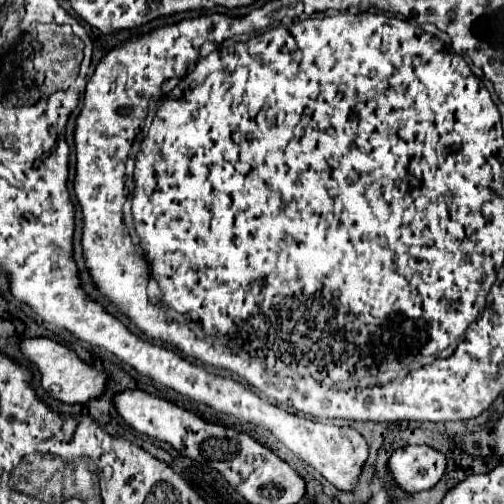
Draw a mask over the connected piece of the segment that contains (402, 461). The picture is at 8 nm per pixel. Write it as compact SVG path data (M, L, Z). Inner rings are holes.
M405 446L393 452L389 468L399 488L413 494L429 490L441 480L447 458L431 446Z

